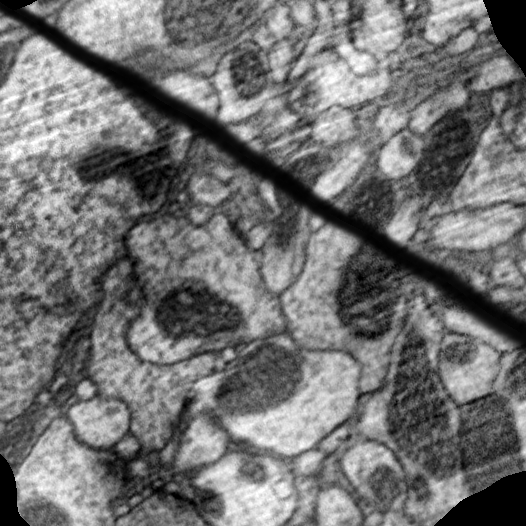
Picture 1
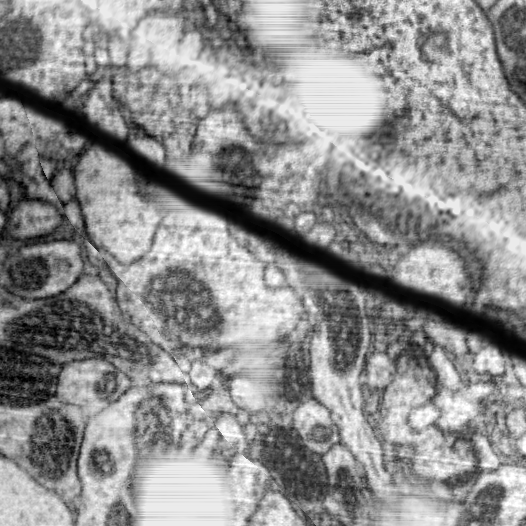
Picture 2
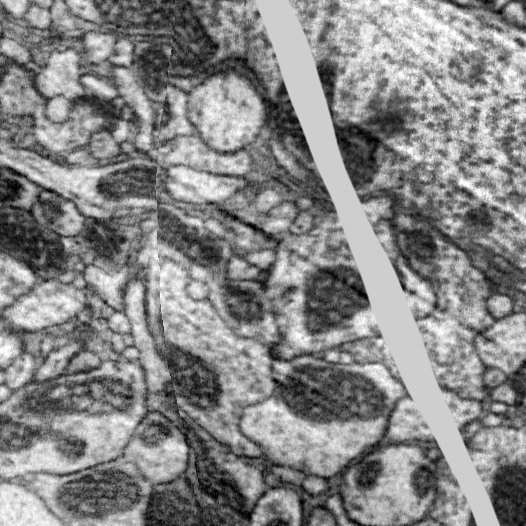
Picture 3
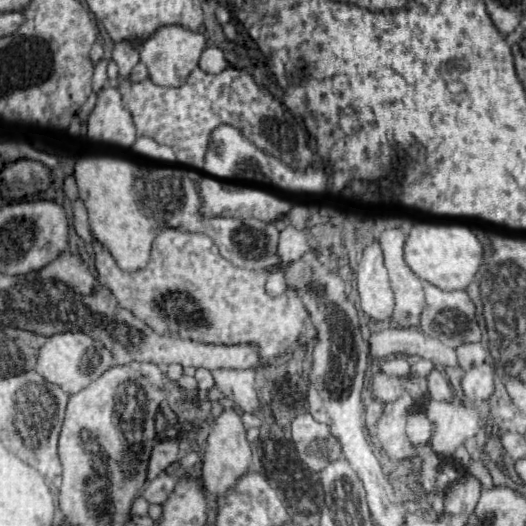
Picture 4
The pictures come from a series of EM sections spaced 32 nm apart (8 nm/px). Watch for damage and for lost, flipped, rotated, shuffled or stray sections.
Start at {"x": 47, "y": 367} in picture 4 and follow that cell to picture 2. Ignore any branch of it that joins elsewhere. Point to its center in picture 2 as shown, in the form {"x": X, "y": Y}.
{"x": 91, "y": 384}

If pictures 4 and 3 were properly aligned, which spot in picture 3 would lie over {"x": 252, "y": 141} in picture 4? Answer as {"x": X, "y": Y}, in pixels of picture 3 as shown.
{"x": 414, "y": 273}

